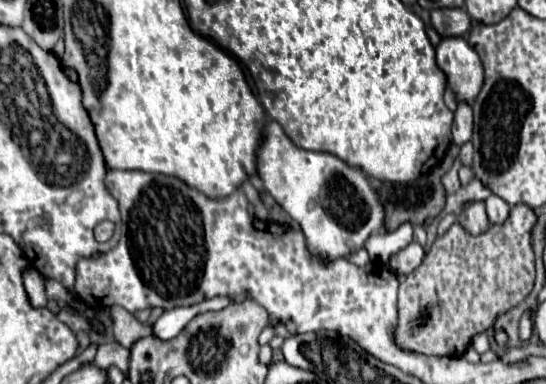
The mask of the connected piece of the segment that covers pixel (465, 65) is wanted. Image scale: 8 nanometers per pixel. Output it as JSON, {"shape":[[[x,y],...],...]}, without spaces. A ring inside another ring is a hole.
{"shape":[[[446,36],[436,46],[436,62],[448,76],[456,100],[472,102],[482,88],[482,62],[462,36]]]}

